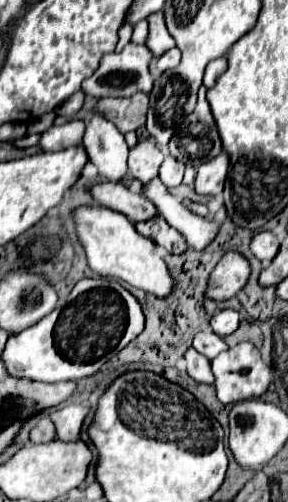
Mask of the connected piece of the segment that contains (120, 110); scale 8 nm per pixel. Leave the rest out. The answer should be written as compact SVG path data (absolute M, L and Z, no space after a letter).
M135 93L133 97L125 99L101 99L93 113L105 113L109 121L113 121L121 133L125 131L135 131L145 123L147 115L147 103L149 97L147 93Z

